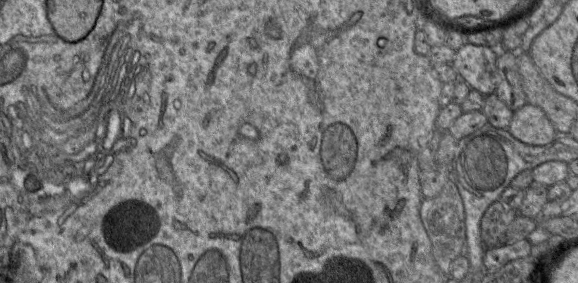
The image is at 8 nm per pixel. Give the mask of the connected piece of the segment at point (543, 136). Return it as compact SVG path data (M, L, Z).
M530 103L514 111L508 131L519 141L532 146L547 145L558 135L546 113Z

